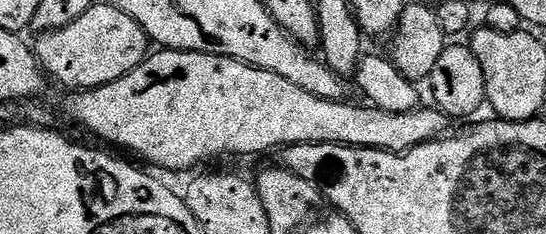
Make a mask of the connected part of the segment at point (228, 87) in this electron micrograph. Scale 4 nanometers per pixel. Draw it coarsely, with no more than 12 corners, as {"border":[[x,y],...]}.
{"border":[[156,49],[70,95],[75,122],[163,170],[336,142],[404,154],[438,108],[321,100]]}

